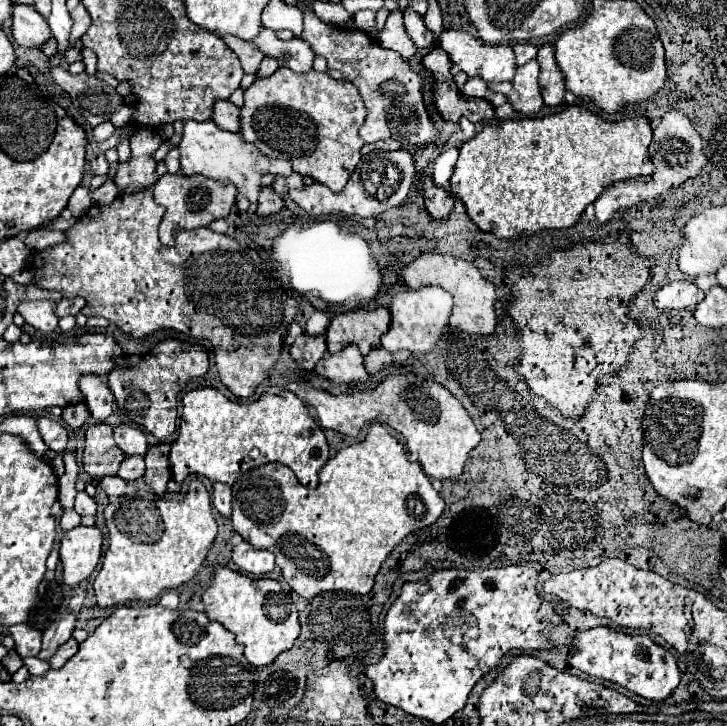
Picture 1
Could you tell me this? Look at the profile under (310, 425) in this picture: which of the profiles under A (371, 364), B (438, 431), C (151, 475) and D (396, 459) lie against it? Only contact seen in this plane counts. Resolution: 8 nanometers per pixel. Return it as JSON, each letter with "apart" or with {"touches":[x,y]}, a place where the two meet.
{"A":"apart","B":{"touches":[309,407]},"C":{"touches":[169,468]},"D":{"touches":[289,470]}}

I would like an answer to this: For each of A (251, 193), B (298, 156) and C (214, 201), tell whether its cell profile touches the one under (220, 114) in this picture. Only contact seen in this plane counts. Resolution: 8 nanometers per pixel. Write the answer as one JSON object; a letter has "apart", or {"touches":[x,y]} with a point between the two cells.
{"A":{"touches":[222,128]},"B":{"touches":[240,120]},"C":"apart"}

